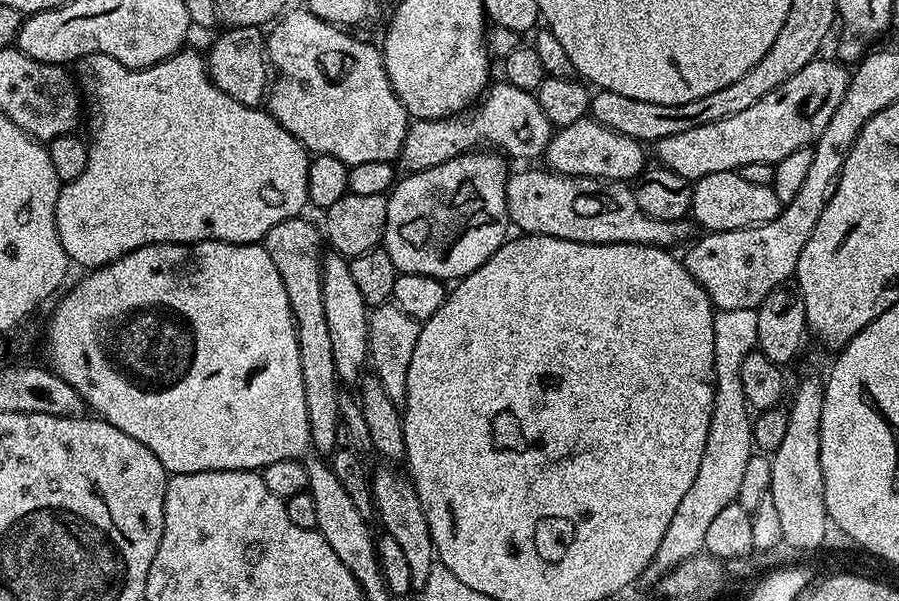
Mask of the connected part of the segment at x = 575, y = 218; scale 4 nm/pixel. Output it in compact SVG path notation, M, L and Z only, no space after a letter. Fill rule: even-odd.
M532 168L529 172L513 171L508 177L506 186L508 219L515 227L516 224L520 227L521 233L562 238L583 244L653 244L659 248L672 250L677 247L675 244L682 243L692 232L693 225L687 219L663 220L650 218L650 214L642 214L627 183L602 180L599 176L559 176L554 171L540 168Z

